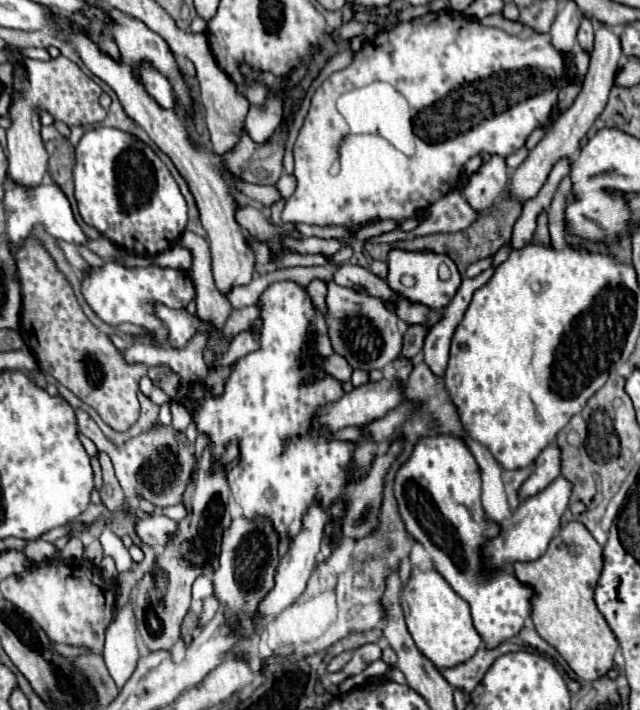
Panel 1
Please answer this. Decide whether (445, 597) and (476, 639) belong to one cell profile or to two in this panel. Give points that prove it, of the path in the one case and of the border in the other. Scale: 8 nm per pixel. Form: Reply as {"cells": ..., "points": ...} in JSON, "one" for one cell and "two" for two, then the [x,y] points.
{"cells":"one","points":[[442,608],[473,639]]}

